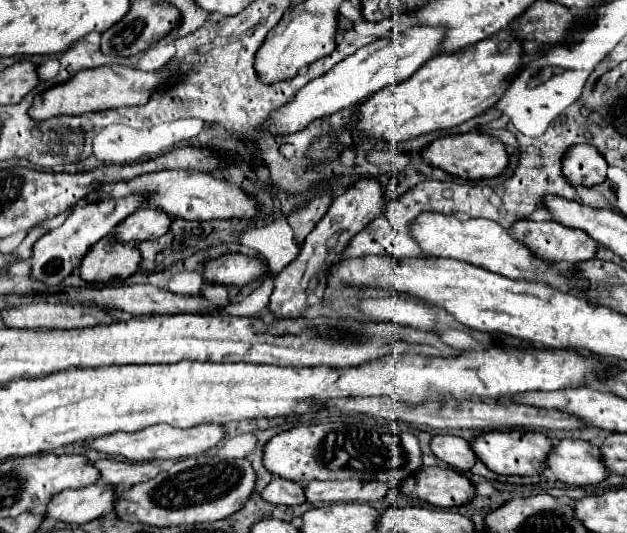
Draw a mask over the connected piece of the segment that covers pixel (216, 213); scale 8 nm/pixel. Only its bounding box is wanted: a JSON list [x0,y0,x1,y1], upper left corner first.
[85,171,257,221]

